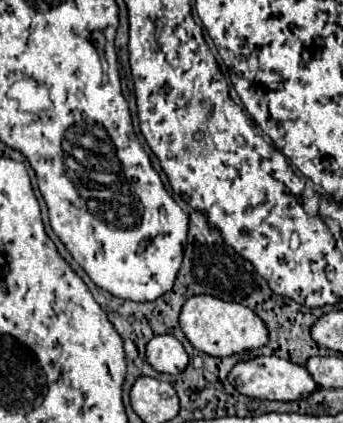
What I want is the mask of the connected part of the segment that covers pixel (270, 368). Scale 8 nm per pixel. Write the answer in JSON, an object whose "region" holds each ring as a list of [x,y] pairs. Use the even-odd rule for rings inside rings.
{"region":[[[256,356],[252,360],[246,362],[238,362],[230,374],[228,374],[230,384],[244,396],[250,398],[260,398],[260,400],[298,400],[304,394],[310,394],[312,390],[316,390],[316,382],[312,380],[312,376],[308,374],[308,370],[304,366],[292,364],[290,360],[278,358],[278,356]]]}

